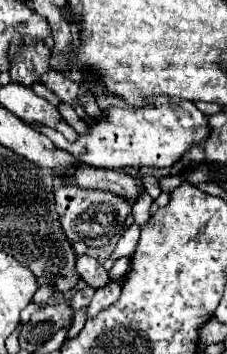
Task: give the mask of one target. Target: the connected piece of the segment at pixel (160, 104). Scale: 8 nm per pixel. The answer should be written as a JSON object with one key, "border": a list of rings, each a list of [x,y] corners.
{"border":[[[156,97],[150,107],[110,107],[104,119],[96,119],[98,125],[92,125],[90,135],[80,137],[70,143],[62,137],[62,133],[38,127],[46,137],[56,143],[56,147],[72,153],[80,163],[90,167],[170,167],[176,163],[192,145],[202,147],[210,135],[208,117],[196,109],[192,101]]]}

